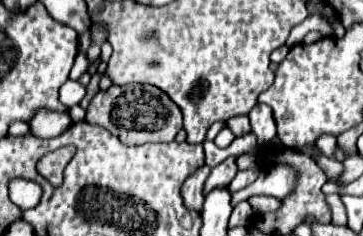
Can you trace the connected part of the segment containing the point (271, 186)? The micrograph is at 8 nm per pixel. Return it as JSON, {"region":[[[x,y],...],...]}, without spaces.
{"region":[[[280,164],[280,166],[262,168],[256,182],[252,182],[248,188],[232,194],[232,206],[236,206],[236,202],[240,202],[240,200],[250,198],[252,194],[270,194],[278,200],[284,200],[290,194],[290,190],[294,188],[294,184],[296,184],[296,172],[290,166]]]}

